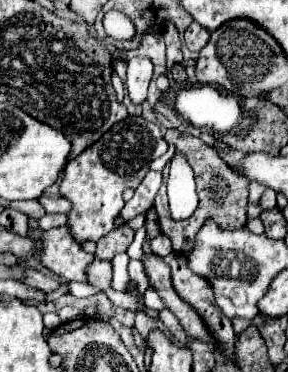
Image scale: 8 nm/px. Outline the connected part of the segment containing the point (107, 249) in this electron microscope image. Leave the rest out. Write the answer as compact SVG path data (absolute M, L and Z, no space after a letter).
M123 226L117 230L111 230L105 238L101 238L101 242L97 242L97 258L105 258L111 260L117 252L125 252L129 248L129 244L133 242L133 228Z

